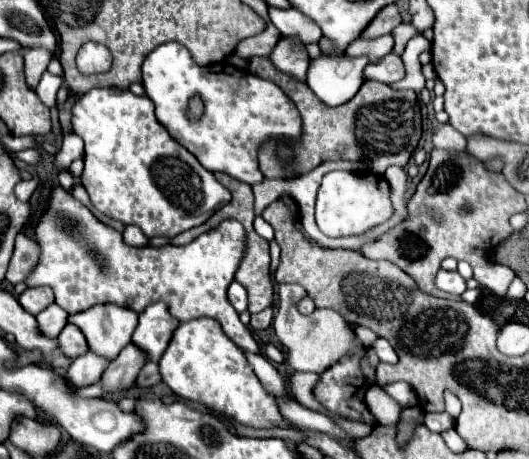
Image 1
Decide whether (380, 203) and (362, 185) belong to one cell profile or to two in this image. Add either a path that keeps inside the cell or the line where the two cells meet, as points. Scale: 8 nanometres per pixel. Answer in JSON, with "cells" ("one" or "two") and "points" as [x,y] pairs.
{"cells":"one","points":[[369,197]]}

